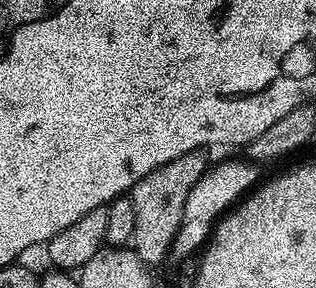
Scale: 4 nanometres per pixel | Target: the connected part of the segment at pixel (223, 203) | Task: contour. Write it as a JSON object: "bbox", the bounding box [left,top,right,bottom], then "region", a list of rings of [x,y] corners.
{"bbox":[171,158,261,262],"region":[[[246,158],[227,160],[217,165],[214,163],[208,167],[206,173],[193,186],[193,190],[189,190],[189,198],[185,198],[185,214],[181,218],[181,226],[177,230],[175,240],[171,243],[172,261],[180,262],[194,257],[206,245],[220,217],[260,183],[261,168],[260,163]]]}

